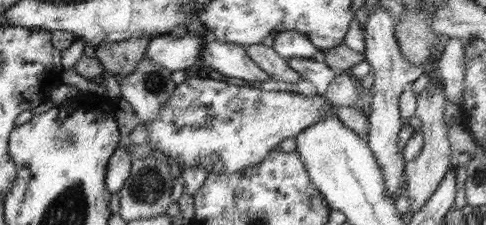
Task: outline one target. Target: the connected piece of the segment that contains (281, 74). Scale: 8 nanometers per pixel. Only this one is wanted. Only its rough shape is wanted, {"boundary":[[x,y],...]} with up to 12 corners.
{"boundary":[[264,44],[243,47],[270,78],[295,86],[304,76]]}

